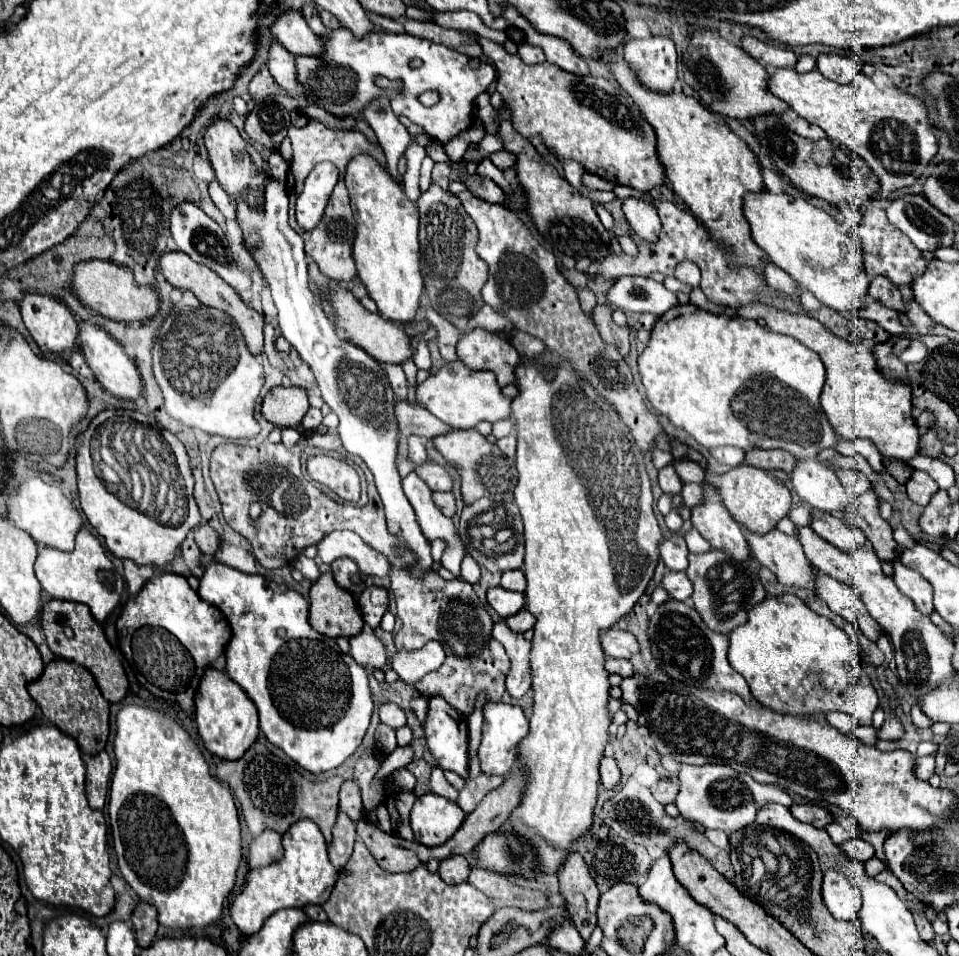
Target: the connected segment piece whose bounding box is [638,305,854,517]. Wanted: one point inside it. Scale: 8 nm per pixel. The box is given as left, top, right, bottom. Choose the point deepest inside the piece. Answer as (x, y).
(724, 381)

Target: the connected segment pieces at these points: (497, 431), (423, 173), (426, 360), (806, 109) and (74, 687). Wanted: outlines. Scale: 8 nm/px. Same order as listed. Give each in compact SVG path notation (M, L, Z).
M502 419L502 421L496 421L496 423L494 423L494 427L492 427L492 435L494 435L496 439L506 437L506 435L510 435L512 431L514 431L512 419Z
M426 156L422 162L419 179L419 187L422 193L427 191L431 184L431 174L434 165L435 162L429 156Z
M424 338L419 341L417 350L413 357L413 361L417 366L418 370L425 370L430 374L432 362L430 358L427 340L425 340Z
M780 67L770 71L768 89L808 123L822 127L830 139L864 159L880 181L882 197L888 197L894 189L912 185L938 151L924 103L896 87L878 89L864 73L858 73L848 85L840 85L828 81L818 69L798 73L796 69Z
M56 657L44 667L44 673L28 685L28 693L50 723L54 723L62 733L76 739L82 753L96 755L106 747L110 703L102 697L88 669L74 661Z

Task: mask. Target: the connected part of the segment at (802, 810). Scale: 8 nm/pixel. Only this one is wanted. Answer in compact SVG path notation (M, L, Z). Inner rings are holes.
M792 805L790 811L792 811L794 819L798 819L802 823L810 823L814 827L826 827L832 821L828 811L824 811L822 807L816 807L816 805Z

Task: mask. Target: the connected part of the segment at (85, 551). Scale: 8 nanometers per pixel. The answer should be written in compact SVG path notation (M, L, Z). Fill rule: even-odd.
M80 529L76 537L76 547L74 551L58 551L48 545L38 545L38 559L36 559L36 577L42 585L42 589L54 597L54 599L64 599L64 601L74 601L74 603L84 603L90 607L92 615L96 621L104 621L108 613L118 605L124 583L116 575L114 563L108 559L104 547L100 541L88 531Z

